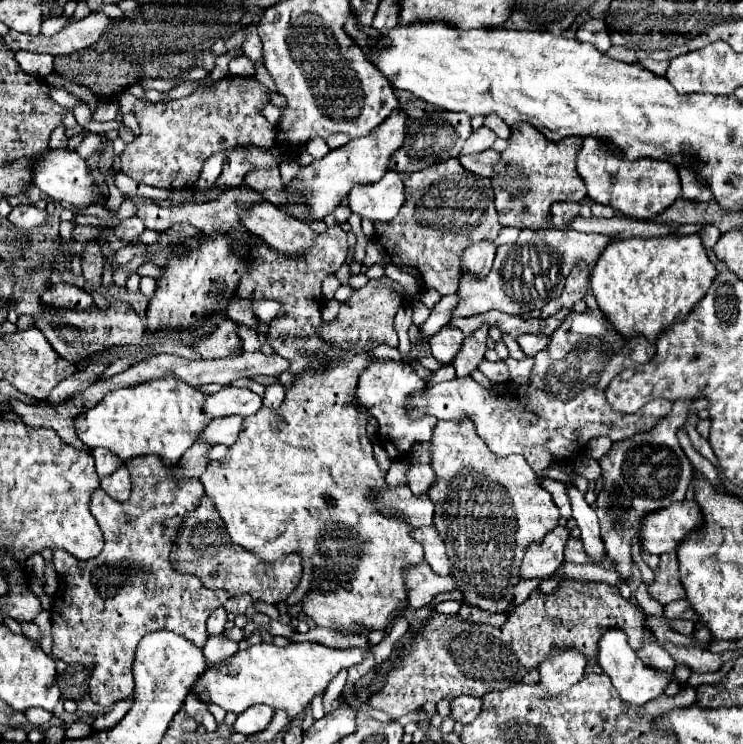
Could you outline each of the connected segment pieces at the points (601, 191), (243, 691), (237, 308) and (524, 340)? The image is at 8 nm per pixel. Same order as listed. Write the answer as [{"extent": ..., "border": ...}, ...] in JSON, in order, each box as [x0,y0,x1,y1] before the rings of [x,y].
[{"extent":[578,136,680,220],"border":[[[592,136],[582,140],[582,148],[578,152],[578,174],[584,178],[588,196],[594,202],[608,204],[620,214],[638,220],[658,216],[680,196],[678,166],[674,162],[654,158],[638,158],[636,162],[628,162],[622,150]]]},{"extent":[190,642,362,720],"border":[[[296,642],[286,648],[276,644],[258,644],[240,650],[232,658],[220,662],[220,666],[208,668],[190,688],[206,704],[222,706],[226,712],[240,714],[252,704],[268,704],[276,710],[284,710],[290,720],[296,718],[318,692],[324,692],[330,680],[342,670],[358,664],[362,654],[358,648],[332,650],[314,642]]]},{"extent":[226,296,256,328],"border":[[[230,296],[230,302],[226,304],[226,316],[234,322],[240,322],[240,324],[246,324],[250,328],[256,326],[256,316],[248,304],[248,300],[240,298],[240,296]]]},{"extent":[516,334,548,356],"border":[[[520,334],[516,338],[518,346],[526,352],[526,356],[534,356],[536,352],[540,352],[542,348],[546,348],[548,344],[548,336],[542,336],[542,334]]]}]

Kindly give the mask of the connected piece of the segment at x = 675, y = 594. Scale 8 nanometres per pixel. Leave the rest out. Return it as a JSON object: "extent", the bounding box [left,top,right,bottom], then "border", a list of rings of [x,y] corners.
{"extent":[648,552,686,606],"border":[[[668,552],[668,554],[660,556],[660,568],[656,570],[654,584],[648,586],[648,592],[654,600],[663,606],[686,596],[682,590],[680,576],[678,576],[676,552]]]}

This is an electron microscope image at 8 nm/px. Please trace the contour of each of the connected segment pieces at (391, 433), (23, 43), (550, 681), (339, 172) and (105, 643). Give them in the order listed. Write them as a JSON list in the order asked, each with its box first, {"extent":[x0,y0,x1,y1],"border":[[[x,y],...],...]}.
[{"extent":[356,360,436,458],"border":[[[372,360],[370,364],[368,364],[368,368],[360,374],[360,382],[358,382],[358,392],[356,392],[356,402],[360,404],[360,406],[365,407],[369,413],[374,416],[377,420],[377,423],[380,424],[380,428],[378,428],[378,440],[379,444],[390,454],[390,458],[400,458],[402,454],[406,454],[408,450],[410,450],[410,446],[414,444],[414,442],[424,442],[429,441],[430,436],[432,436],[432,430],[434,430],[434,424],[436,424],[436,418],[422,418],[422,420],[410,420],[410,418],[406,418],[406,405],[405,402],[410,396],[410,393],[420,392],[422,388],[426,386],[426,382],[422,380],[422,378],[418,378],[418,374],[414,372],[414,368],[408,364],[408,362],[394,362],[394,360]]]},{"extent":[2,12,110,56],"border":[[[92,12],[86,18],[64,26],[58,34],[50,38],[44,34],[32,36],[32,34],[20,34],[8,30],[8,34],[2,36],[2,44],[6,44],[6,48],[12,52],[30,50],[30,52],[44,52],[52,56],[66,56],[92,46],[104,34],[108,22],[110,18],[106,14]]]},{"extent":[540,648,586,696],"border":[[[574,648],[554,650],[550,658],[540,664],[540,686],[548,696],[566,692],[572,684],[576,684],[586,668],[586,658],[582,652]]]},{"extent":[286,108,410,220],"border":[[[402,108],[394,110],[394,114],[390,114],[390,118],[386,118],[386,122],[382,122],[382,126],[372,130],[368,136],[350,140],[342,148],[330,150],[322,160],[314,160],[310,166],[300,168],[298,176],[286,186],[286,190],[304,194],[308,198],[306,206],[310,208],[310,216],[322,220],[344,200],[354,184],[378,182],[390,170],[390,158],[394,156],[394,150],[398,150],[398,146],[402,146],[402,142],[406,140],[408,120],[410,118]]]},{"extent":[52,454,230,706],"border":[[[148,454],[146,458],[132,458],[126,462],[126,468],[130,470],[132,478],[132,494],[128,502],[114,502],[100,488],[96,488],[90,498],[90,512],[98,526],[102,526],[104,550],[88,562],[74,560],[66,550],[54,550],[58,592],[52,604],[52,656],[64,660],[66,664],[90,668],[90,698],[98,706],[112,706],[134,696],[132,664],[140,638],[156,630],[170,630],[202,648],[208,638],[206,620],[210,612],[230,598],[224,590],[204,588],[196,576],[184,576],[176,572],[168,560],[184,516],[194,512],[204,496],[202,484],[196,478],[190,478],[188,482],[176,480],[174,472],[178,466],[162,466],[162,458],[154,458],[154,454]]]}]

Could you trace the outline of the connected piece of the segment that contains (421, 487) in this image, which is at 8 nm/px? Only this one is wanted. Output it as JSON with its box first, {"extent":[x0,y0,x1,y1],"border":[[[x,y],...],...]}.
{"extent":[406,462,434,494],"border":[[[412,462],[408,472],[406,472],[406,478],[408,478],[408,488],[412,490],[412,494],[424,494],[430,484],[434,482],[434,470],[430,468],[430,464],[418,464],[418,462]]]}

